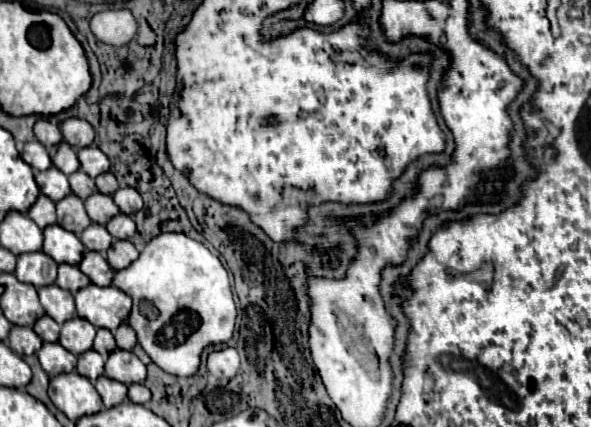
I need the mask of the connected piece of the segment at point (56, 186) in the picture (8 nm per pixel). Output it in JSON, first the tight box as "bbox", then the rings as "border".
{"bbox":[34,166,70,202],"border":[[[54,166],[44,170],[44,172],[36,172],[34,178],[36,178],[36,184],[40,186],[40,192],[44,196],[52,198],[52,202],[58,202],[58,200],[62,200],[64,196],[70,194],[70,184],[68,184],[66,174],[62,174]]]}

